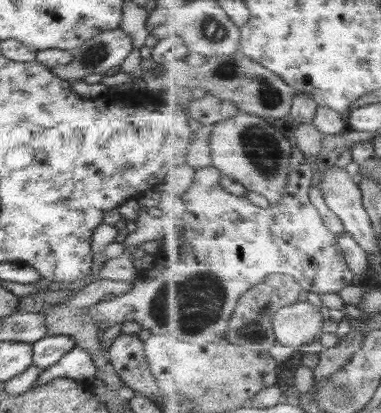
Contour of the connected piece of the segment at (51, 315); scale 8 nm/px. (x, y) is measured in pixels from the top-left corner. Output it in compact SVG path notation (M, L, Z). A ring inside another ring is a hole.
M62 303L49 304L39 312L44 316L45 335L59 335L73 339L74 345L84 349L91 357L95 369L103 370L108 362L100 350L98 333L87 308L70 308ZM44 311L48 311L44 314Z

